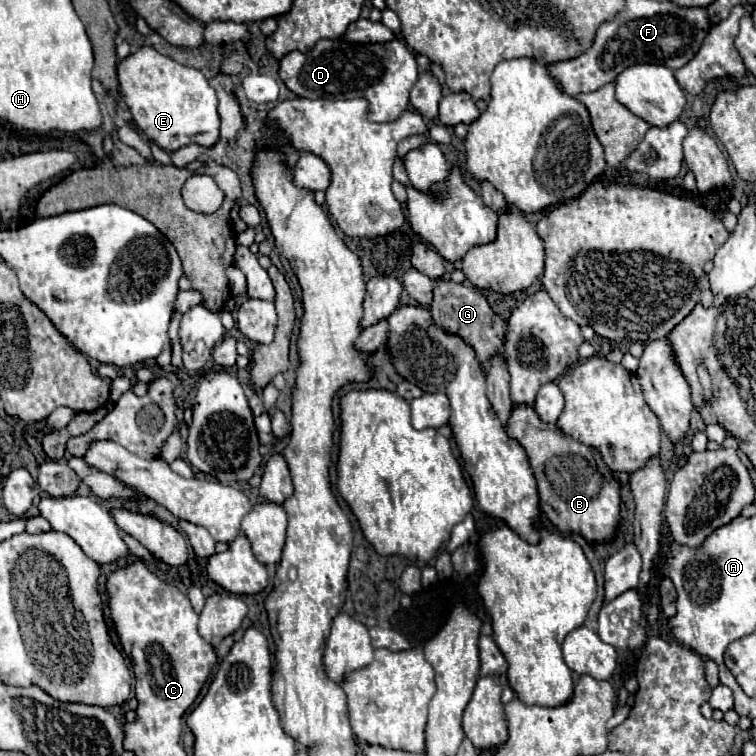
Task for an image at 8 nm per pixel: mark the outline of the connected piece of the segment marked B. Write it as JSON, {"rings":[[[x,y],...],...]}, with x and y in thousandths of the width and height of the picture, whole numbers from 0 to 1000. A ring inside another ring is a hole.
{"rings":[[[680,537],[677,550],[672,556],[669,571],[675,579],[685,582],[685,587],[696,595],[701,619],[706,624],[709,640],[712,640],[712,656],[714,656],[714,672],[725,683],[725,688],[738,698],[743,706],[767,706],[772,714],[783,717],[810,717],[823,685],[820,685],[820,640],[810,630],[807,619],[799,614],[794,598],[788,593],[780,593],[775,587],[767,587],[765,582],[749,577],[735,561],[722,561],[712,553],[706,540],[701,537]]]}

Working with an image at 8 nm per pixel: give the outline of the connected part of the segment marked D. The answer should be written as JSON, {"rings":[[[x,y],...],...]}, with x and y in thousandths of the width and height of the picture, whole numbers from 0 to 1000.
{"rings":[[[521,50],[513,58],[468,58],[460,53],[423,53],[407,71],[394,66],[378,71],[370,82],[370,103],[381,119],[397,130],[431,130],[431,132],[460,132],[460,130],[484,130],[489,138],[489,159],[519,161],[524,159],[542,138],[542,119],[553,106],[550,77],[540,61]]]}

